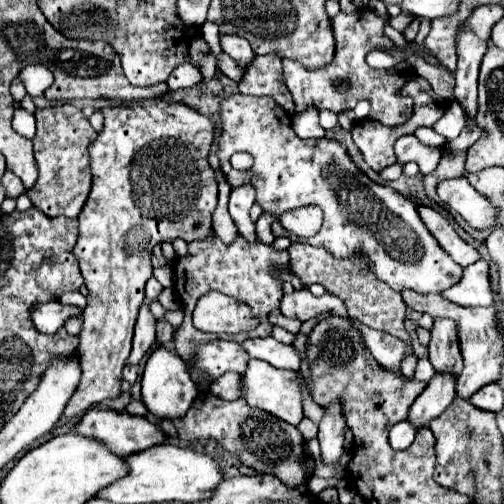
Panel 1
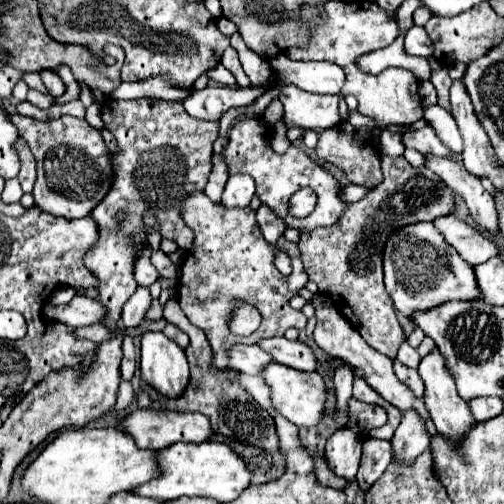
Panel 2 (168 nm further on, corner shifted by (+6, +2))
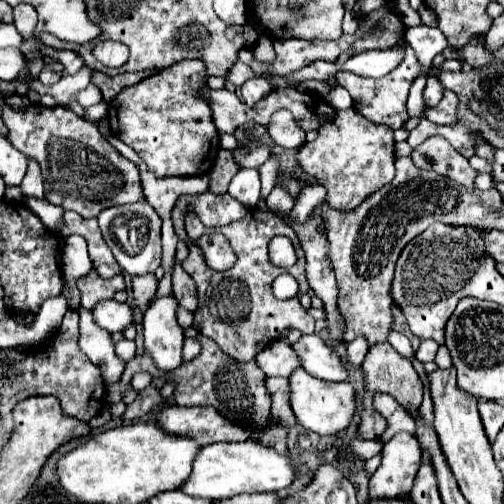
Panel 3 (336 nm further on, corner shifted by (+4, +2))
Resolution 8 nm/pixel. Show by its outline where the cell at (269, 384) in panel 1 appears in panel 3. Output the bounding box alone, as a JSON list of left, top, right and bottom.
[291,368,355,436]

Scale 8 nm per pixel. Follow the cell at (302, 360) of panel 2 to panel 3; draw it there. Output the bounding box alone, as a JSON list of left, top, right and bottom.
[293,334,349,382]

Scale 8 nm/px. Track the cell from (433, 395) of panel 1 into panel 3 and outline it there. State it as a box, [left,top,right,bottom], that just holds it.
[369,432,421,499]

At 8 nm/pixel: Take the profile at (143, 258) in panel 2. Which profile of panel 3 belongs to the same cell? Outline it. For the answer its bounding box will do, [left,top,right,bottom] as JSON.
[99,202,161,276]

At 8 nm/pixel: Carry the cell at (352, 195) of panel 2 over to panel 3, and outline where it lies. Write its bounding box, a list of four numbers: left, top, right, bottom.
[293,184,325,222]

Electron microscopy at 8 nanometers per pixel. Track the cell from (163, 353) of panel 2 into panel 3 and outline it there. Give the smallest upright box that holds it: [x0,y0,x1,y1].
[143,294,183,370]

